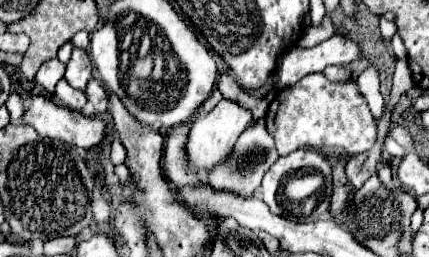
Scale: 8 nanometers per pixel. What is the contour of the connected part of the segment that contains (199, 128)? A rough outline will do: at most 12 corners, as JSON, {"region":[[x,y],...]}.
{"region":[[218,101],[196,119],[188,161],[208,169],[224,161],[252,121],[236,101]]}

